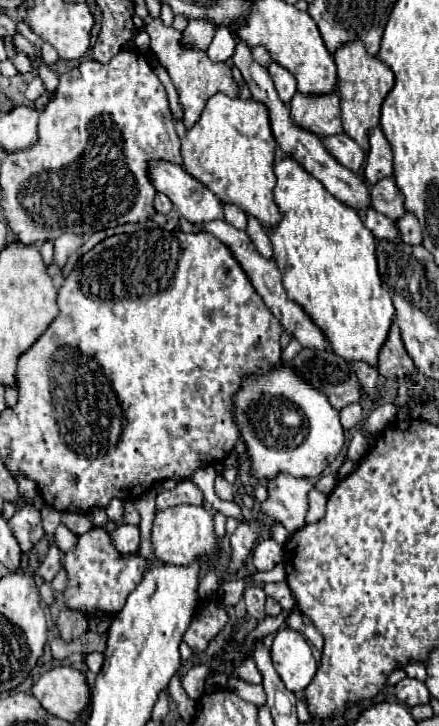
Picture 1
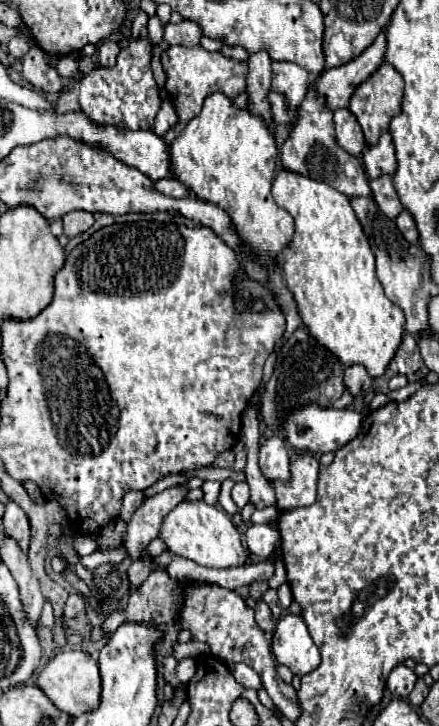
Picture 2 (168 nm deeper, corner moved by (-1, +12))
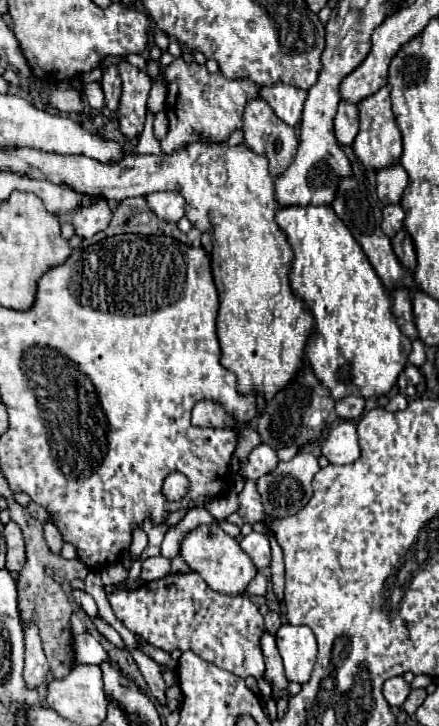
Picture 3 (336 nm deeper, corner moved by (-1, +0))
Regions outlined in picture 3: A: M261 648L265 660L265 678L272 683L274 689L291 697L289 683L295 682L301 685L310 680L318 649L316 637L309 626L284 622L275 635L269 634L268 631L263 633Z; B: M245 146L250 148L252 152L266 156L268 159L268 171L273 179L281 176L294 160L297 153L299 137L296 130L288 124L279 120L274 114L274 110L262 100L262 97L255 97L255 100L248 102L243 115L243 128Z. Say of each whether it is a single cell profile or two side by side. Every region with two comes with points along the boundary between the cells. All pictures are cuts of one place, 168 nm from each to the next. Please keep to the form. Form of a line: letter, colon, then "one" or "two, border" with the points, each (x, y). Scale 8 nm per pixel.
A: two, border (275, 635), (275, 644), (282, 661), (284, 675), (289, 682)
B: one

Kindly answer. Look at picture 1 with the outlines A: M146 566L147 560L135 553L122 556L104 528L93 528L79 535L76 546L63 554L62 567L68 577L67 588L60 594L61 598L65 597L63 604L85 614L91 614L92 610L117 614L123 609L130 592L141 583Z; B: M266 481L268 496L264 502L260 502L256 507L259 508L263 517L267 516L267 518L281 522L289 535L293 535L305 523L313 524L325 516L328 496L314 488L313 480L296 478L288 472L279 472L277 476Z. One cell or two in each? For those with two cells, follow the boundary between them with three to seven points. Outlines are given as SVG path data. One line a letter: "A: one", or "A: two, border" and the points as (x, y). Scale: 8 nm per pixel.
A: one
B: two, border (313, 488), (306, 497), (308, 502), (305, 509), (305, 522)

